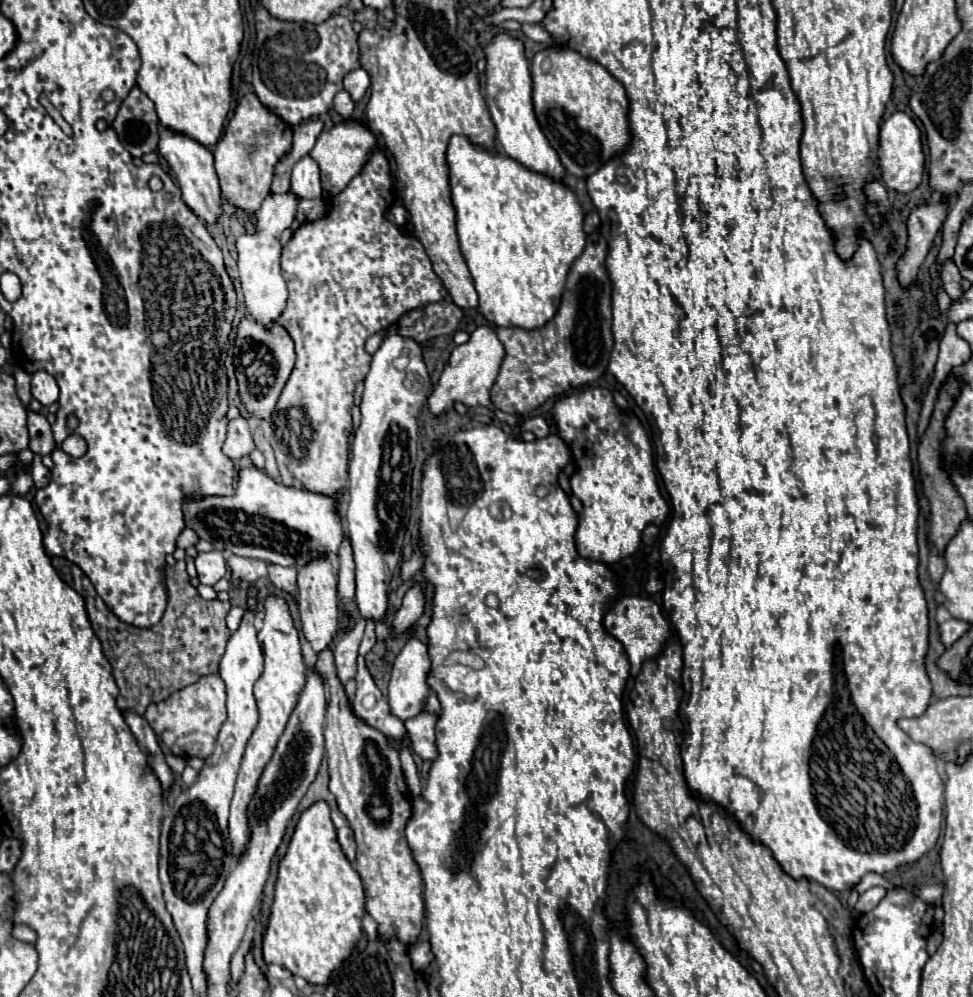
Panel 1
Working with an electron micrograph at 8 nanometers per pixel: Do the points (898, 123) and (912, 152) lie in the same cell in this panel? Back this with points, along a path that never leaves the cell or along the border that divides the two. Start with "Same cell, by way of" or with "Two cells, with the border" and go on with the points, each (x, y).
Same cell, by way of (908, 123)

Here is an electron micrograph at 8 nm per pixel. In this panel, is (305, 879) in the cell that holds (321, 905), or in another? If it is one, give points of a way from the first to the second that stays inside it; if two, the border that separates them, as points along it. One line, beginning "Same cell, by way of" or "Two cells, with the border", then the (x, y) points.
Same cell, by way of (323, 898)

